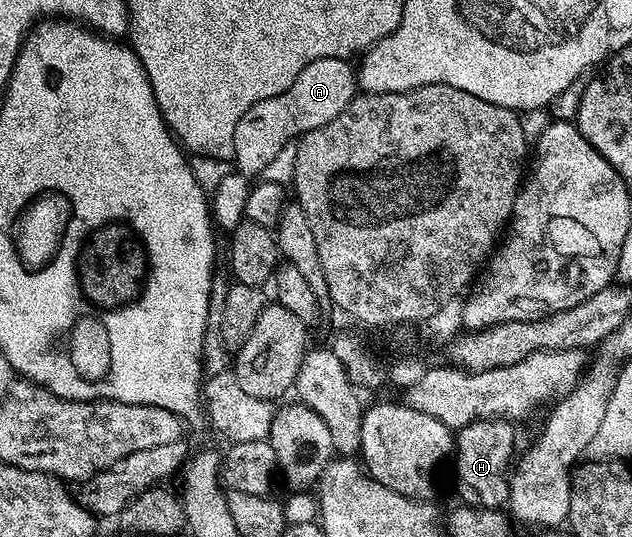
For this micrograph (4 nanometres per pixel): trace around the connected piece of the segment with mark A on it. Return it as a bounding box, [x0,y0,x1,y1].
[232,57,359,179]

